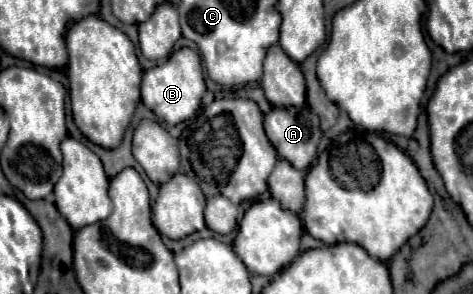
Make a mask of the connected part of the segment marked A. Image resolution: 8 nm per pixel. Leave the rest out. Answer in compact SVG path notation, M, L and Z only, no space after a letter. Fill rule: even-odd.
M307 106L301 108L273 108L267 116L265 116L265 132L269 142L273 144L273 148L277 150L277 154L285 160L289 160L297 170L305 172L315 154L317 154L317 144L321 140L321 128L319 128L319 118L317 114L313 114Z

